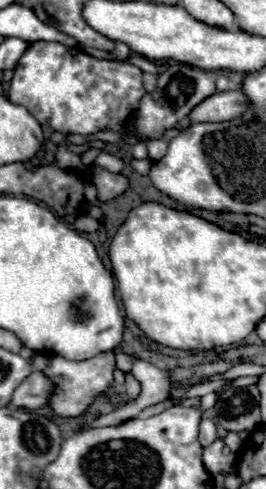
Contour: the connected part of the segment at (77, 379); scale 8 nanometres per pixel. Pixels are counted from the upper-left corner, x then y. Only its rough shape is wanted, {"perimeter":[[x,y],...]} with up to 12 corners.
{"perimeter":[[114,353],[54,355],[50,409],[78,417],[114,381]]}

